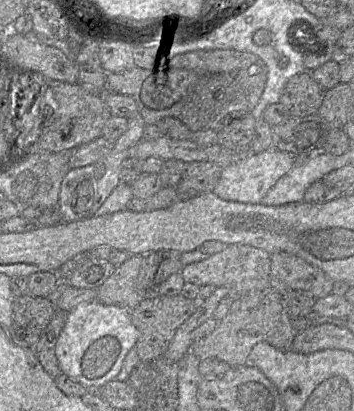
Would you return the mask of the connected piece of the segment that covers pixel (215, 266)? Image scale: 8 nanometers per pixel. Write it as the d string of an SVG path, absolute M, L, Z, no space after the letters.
M231 244L201 261L184 266L181 275L187 283L224 287L228 289L230 296L238 297L251 291L270 289L270 257L263 249L245 244Z

